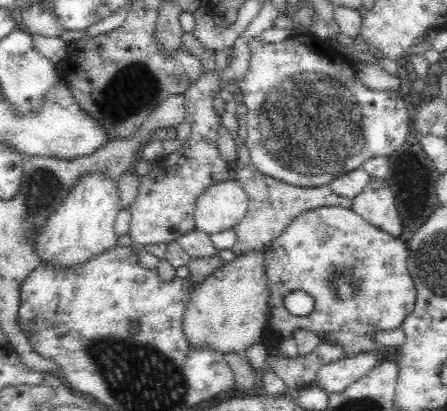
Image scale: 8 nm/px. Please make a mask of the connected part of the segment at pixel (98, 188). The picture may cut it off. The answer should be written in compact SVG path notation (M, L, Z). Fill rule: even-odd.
M95 171L85 173L75 182L65 201L50 215L45 228L36 234L34 245L42 262L46 260L61 268L77 266L117 245L114 225L121 208L117 182L119 179L111 179L107 174Z

